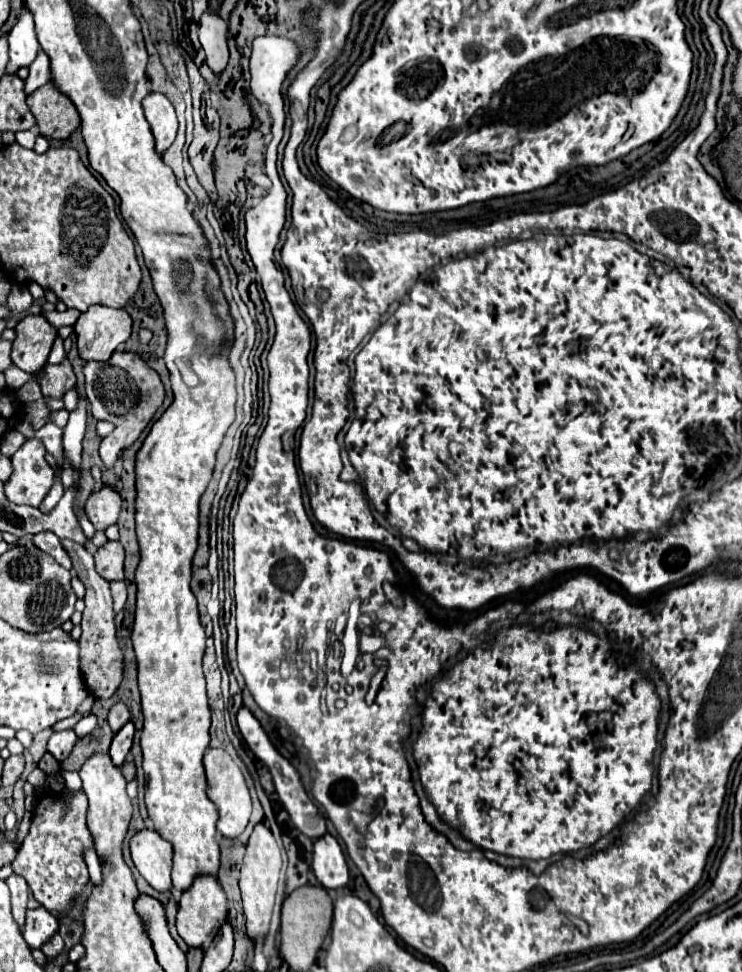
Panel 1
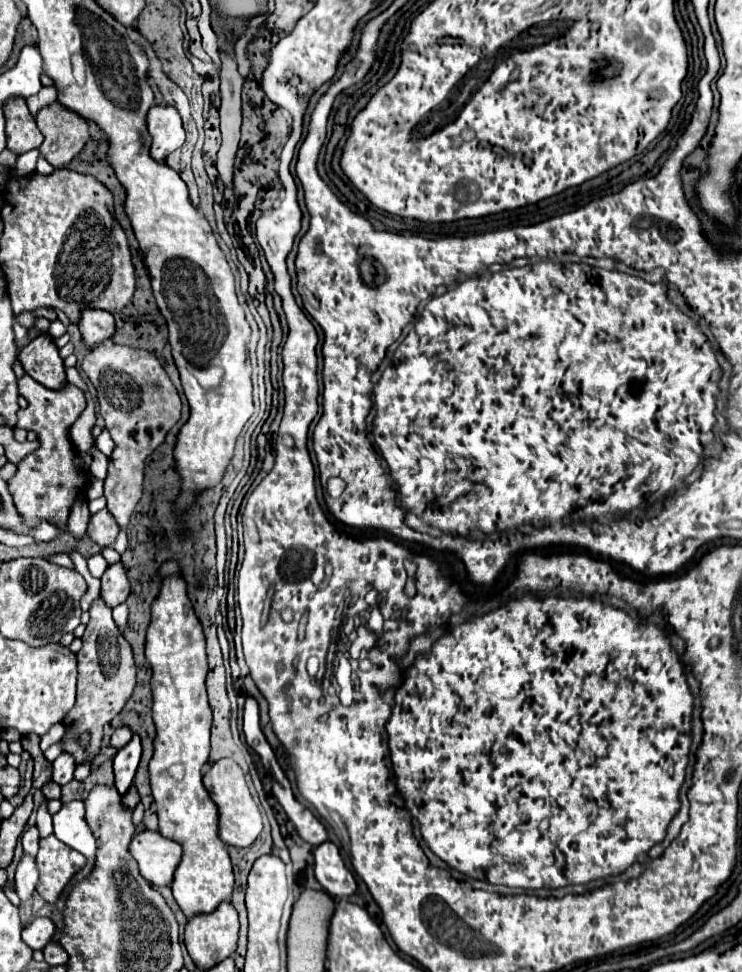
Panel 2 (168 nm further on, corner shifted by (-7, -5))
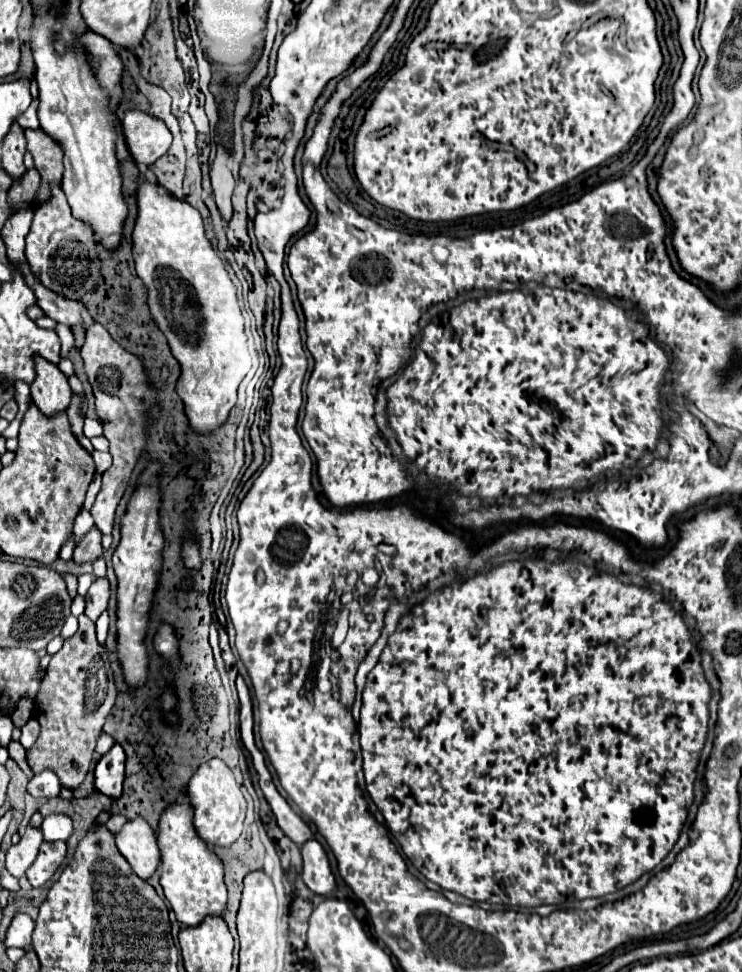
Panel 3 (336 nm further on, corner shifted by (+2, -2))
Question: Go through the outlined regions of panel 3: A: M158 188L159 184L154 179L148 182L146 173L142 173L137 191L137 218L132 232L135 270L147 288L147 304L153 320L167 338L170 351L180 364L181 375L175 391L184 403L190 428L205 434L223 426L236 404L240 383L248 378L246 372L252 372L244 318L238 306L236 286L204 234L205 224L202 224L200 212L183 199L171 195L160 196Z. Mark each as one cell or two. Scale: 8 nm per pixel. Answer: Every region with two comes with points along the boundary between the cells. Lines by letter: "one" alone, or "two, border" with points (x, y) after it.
A: one

